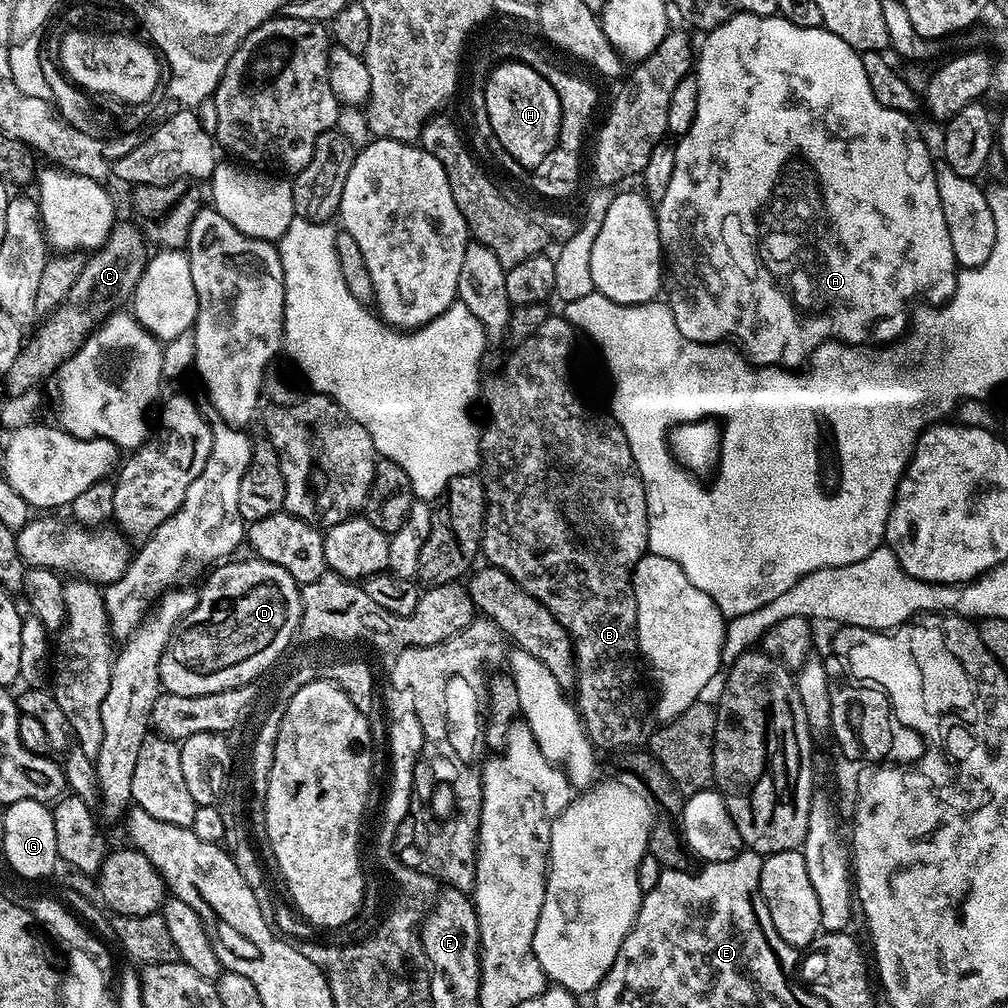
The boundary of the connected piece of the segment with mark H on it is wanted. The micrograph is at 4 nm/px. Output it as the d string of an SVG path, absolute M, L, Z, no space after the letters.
M511 59L497 63L488 72L482 85L484 85L482 99L485 102L485 112L502 146L526 170L536 168L538 162L542 162L542 158L546 158L546 154L550 154L550 150L555 148L556 141L560 138L560 103L558 94L554 94L554 86L550 86L550 82L546 82L546 78L538 74L538 70L526 66L521 60Z

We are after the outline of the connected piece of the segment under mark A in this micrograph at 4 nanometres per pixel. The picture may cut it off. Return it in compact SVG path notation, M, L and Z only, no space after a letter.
M743 12L737 16L731 16L726 22L722 22L717 28L711 29L707 33L704 45L699 45L698 59L694 64L694 74L698 78L698 114L694 114L694 122L685 136L679 137L675 141L676 157L674 158L674 170L670 177L670 186L666 189L660 203L655 205L656 221L658 222L658 234L660 235L660 246L666 261L666 298L670 306L676 311L676 320L679 321L680 328L688 336L715 341L717 343L735 338L751 345L753 350L758 350L758 355L763 360L788 360L788 364L796 364L816 340L824 340L824 336L848 336L848 340L860 340L869 334L883 334L883 332L892 332L895 328L901 330L907 329L910 324L910 312L908 316L908 303L915 296L920 296L923 292L928 292L926 298L929 305L944 305L947 303L956 289L956 278L958 275L958 265L955 260L953 247L950 242L950 233L947 230L946 221L942 214L942 205L938 198L938 187L935 182L936 164L932 156L928 153L928 144L920 137L920 132L916 129L916 124L911 115L898 110L890 110L874 98L874 90L870 90L870 82L866 78L866 70L862 70L860 53L855 48L850 47L838 34L828 31L821 26L818 28L803 28L794 26L779 14L770 16L759 16Z

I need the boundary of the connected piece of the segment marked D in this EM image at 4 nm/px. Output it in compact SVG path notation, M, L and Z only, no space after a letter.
M229 559L213 567L216 569L209 574L200 592L200 601L177 619L170 642L160 659L160 686L163 691L197 696L230 690L231 686L248 680L248 677L255 676L256 672L264 668L280 652L288 634L298 624L301 585L297 584L294 577L282 570L282 566L274 566L265 560L236 559Z

